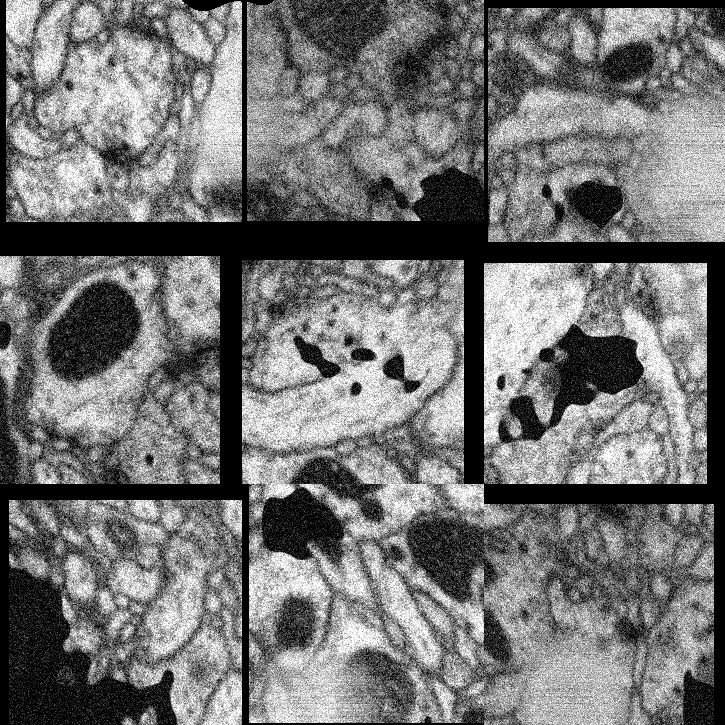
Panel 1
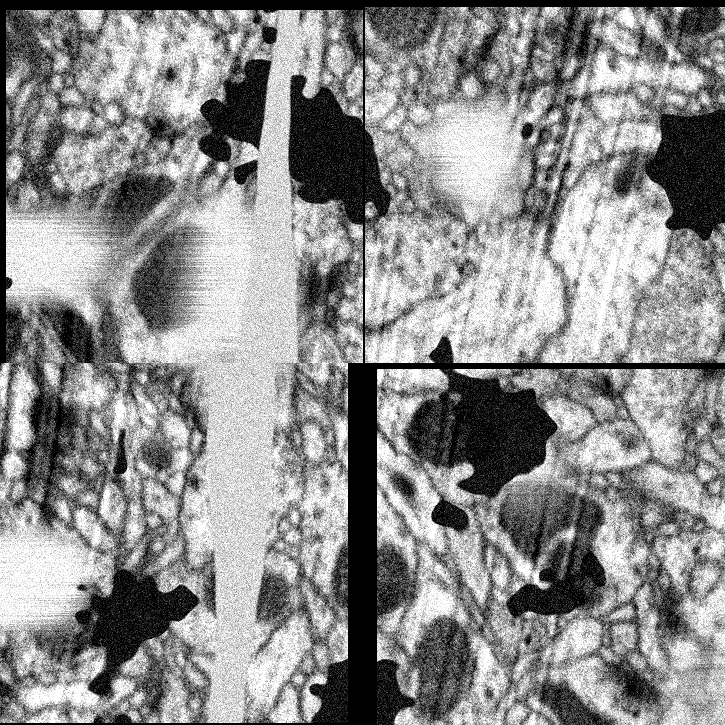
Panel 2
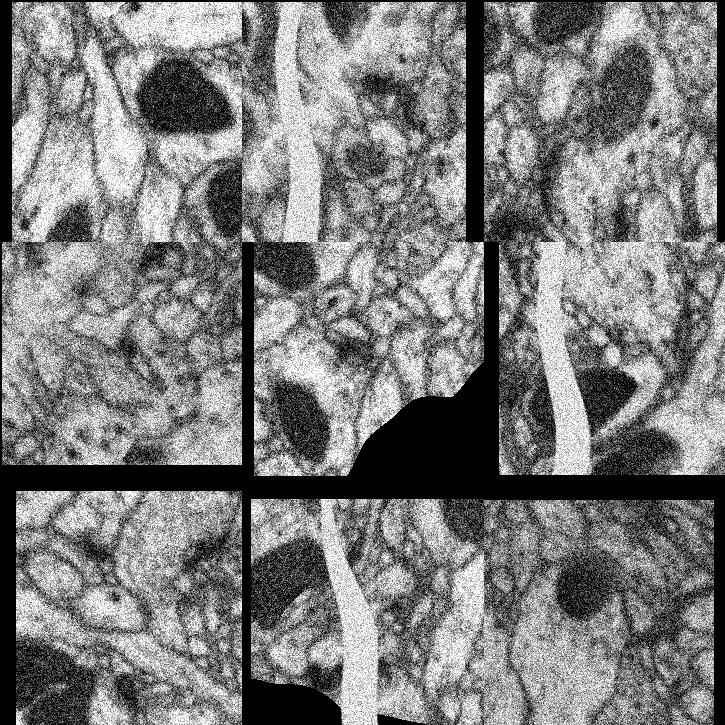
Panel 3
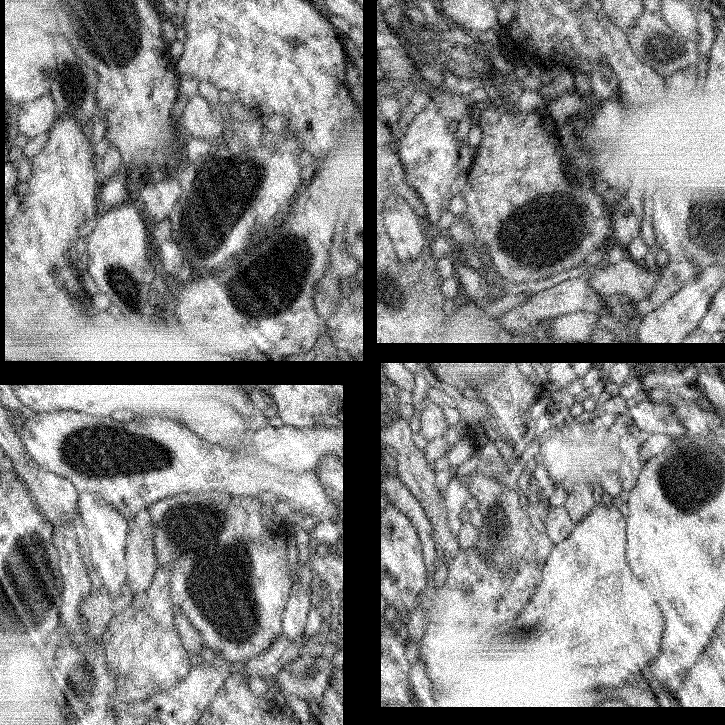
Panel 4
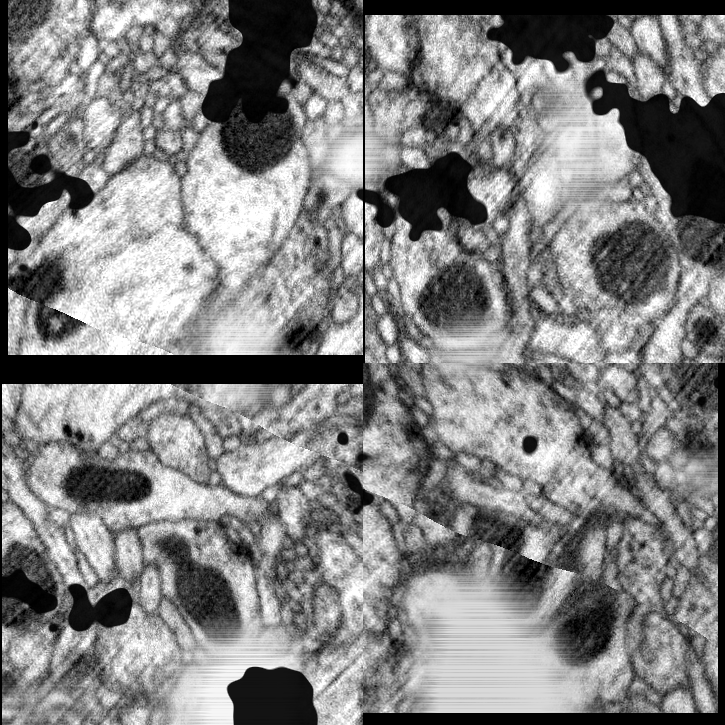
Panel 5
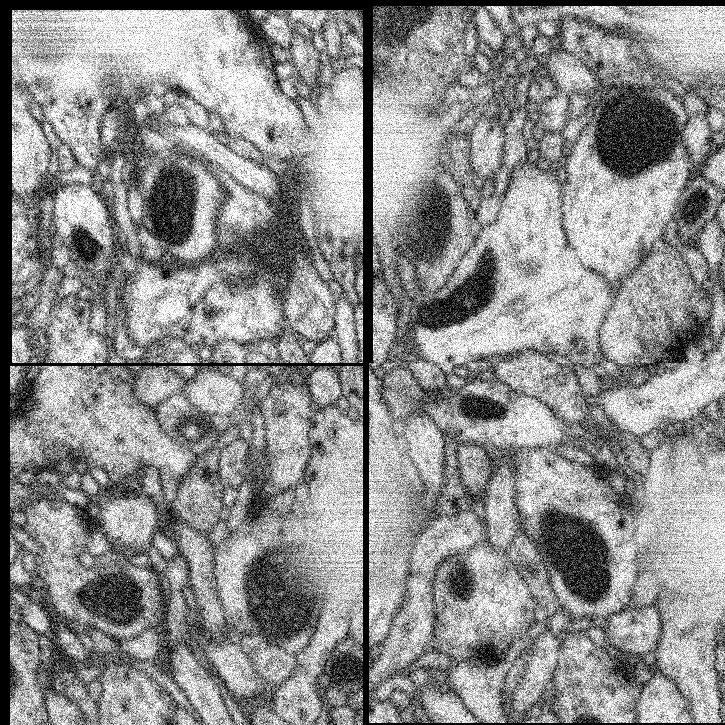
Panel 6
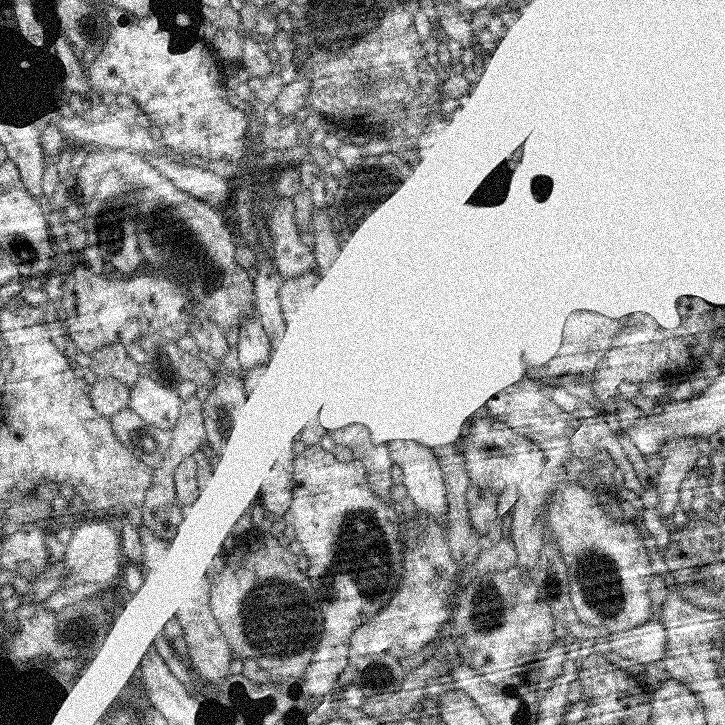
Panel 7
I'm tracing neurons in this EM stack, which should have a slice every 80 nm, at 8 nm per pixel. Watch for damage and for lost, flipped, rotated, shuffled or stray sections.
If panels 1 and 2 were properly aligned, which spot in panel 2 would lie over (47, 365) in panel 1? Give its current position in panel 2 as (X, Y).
(135, 313)

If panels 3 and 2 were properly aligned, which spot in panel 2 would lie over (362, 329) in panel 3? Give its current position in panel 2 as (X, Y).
(649, 663)

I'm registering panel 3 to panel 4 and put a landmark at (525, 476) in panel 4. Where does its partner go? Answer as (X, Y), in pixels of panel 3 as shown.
(137, 340)

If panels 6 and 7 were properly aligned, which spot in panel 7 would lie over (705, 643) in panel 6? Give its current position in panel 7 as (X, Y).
(715, 652)

